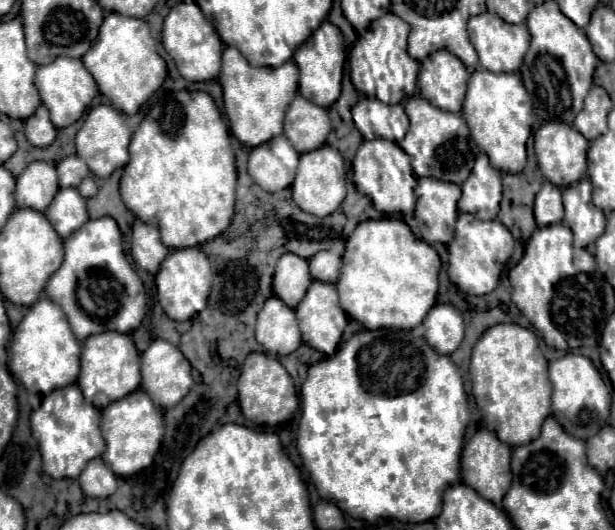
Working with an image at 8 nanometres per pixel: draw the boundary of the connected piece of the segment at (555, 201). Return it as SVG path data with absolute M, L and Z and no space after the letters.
M543 182L541 190L535 196L533 212L535 212L535 220L539 226L549 226L549 224L561 222L563 220L561 190L551 182Z

